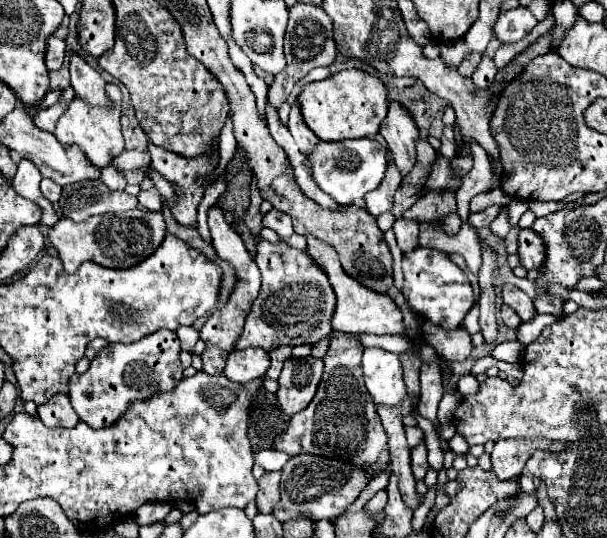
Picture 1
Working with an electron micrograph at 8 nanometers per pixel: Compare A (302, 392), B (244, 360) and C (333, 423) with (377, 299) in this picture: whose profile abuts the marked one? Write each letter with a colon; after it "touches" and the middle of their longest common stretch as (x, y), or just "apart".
A: apart
B: apart
C: touches (347, 332)

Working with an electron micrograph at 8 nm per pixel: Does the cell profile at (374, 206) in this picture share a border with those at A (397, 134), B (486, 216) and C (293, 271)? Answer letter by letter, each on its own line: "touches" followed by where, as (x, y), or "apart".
A: touches (395, 164)
B: apart
C: apart

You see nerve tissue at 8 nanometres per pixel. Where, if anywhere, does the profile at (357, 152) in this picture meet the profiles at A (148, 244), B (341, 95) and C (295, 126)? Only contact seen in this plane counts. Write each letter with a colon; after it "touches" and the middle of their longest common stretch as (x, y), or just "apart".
A: apart
B: touches (348, 138)
C: touches (313, 148)

